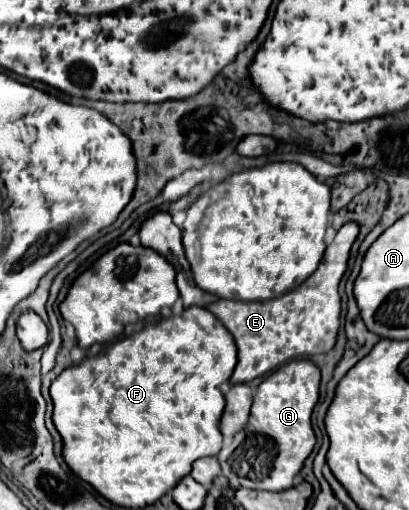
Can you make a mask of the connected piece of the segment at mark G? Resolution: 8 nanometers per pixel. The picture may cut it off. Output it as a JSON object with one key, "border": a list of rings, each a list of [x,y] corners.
{"border":[[[310,359],[290,361],[260,383],[248,425],[234,437],[232,445],[224,447],[218,455],[222,473],[234,487],[264,491],[284,491],[292,487],[296,473],[316,445],[310,417],[318,397],[320,369]]]}

